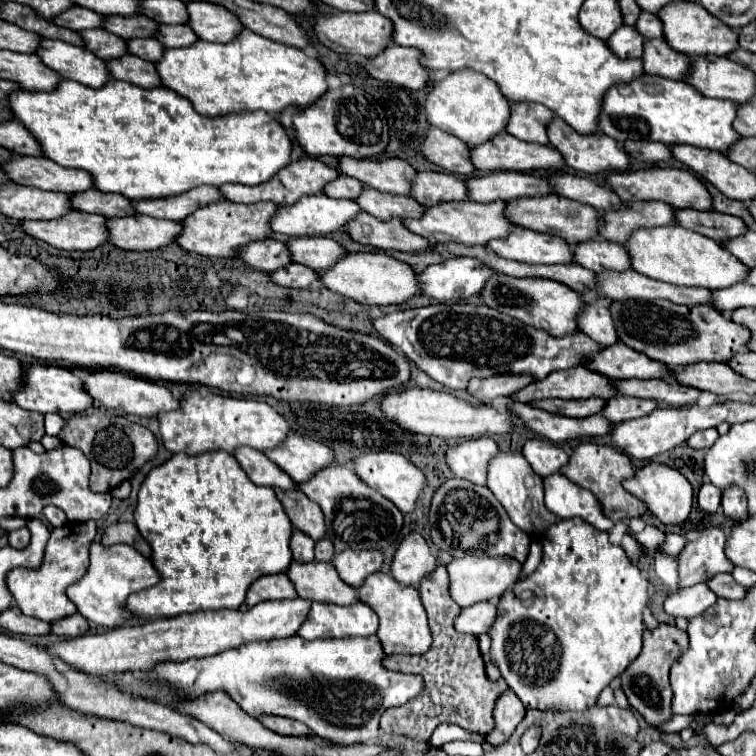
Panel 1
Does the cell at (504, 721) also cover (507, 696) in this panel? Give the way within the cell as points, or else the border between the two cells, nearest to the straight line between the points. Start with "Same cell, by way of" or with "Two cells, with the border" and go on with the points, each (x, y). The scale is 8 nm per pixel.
Same cell, by way of (499, 720)

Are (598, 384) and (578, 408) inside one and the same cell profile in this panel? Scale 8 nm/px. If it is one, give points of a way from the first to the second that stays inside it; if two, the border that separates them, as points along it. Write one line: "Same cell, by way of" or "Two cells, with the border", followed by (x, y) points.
Two cells, with the border (530, 404), (532, 403), (532, 401), (541, 401), (542, 399), (551, 398), (570, 400), (599, 397), (603, 400), (607, 400)

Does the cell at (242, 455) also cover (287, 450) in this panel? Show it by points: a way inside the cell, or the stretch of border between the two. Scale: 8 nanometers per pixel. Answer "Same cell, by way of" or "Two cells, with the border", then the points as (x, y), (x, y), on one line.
Two cells, with the border (264, 452), (264, 455), (270, 461), (273, 461), (297, 484)

